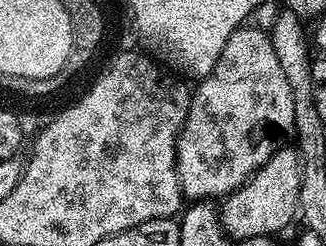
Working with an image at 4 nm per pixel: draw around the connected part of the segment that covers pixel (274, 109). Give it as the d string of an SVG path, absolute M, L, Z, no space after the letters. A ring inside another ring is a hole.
M250 23L231 32L221 59L217 59L217 67L196 85L199 86L194 86L191 94L191 110L179 133L175 160L179 167L179 186L188 202L222 199L240 189L280 149L282 141L279 140L295 127L295 100L293 91L289 91L289 79L285 79L285 71L281 71L270 36Z

